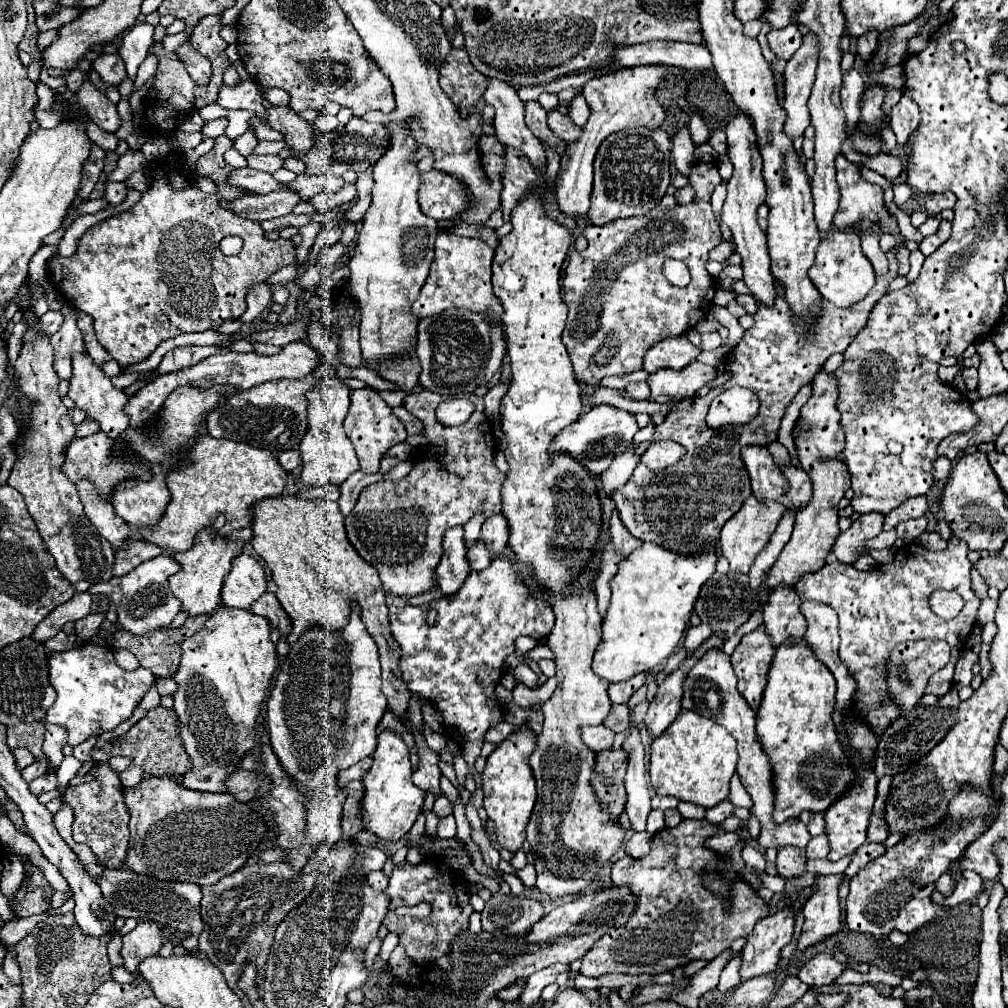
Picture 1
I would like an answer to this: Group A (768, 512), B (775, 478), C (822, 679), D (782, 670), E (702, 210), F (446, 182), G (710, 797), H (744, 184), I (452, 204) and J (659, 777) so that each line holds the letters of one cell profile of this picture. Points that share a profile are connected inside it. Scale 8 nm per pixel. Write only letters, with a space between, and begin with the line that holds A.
A
B
C D
E
F I
G J
H

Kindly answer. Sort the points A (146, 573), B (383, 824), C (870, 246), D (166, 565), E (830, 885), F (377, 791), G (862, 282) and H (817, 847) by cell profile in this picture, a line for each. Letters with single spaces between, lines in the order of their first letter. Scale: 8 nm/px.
A D
B F
C
E
G
H

